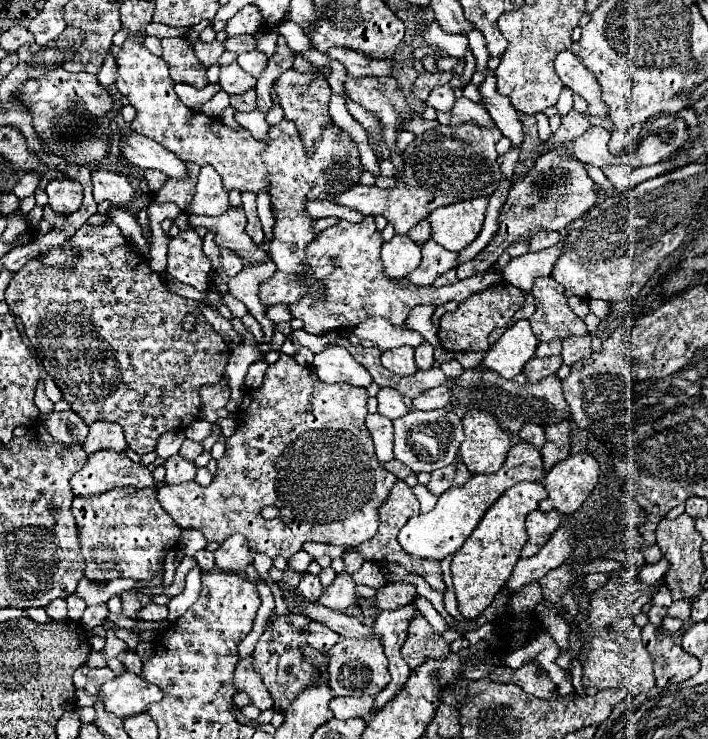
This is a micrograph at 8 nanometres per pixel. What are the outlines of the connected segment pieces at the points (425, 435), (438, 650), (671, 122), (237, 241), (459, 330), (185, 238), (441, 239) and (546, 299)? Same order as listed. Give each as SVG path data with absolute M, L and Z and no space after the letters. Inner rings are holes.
M445 408L431 412L411 410L399 420L395 420L393 426L395 426L395 460L407 464L415 474L433 472L437 468L449 466L457 458L459 444L465 440L459 414L453 414Z
M415 616L409 626L409 636L401 648L403 660L411 670L421 666L427 658L443 660L449 654L449 644L437 634L423 616Z
M671 116L659 118L653 122L645 142L633 154L629 154L629 158L625 156L623 160L625 164L631 164L633 168L657 164L659 160L667 158L671 152L681 148L687 138L689 134L687 134L685 120L671 118Z
M229 208L223 216L217 216L217 218L191 214L187 222L191 228L205 226L207 230L215 230L217 246L233 250L243 260L243 266L255 266L269 260L267 252L259 250L259 246L253 244L249 234L245 232L247 220L241 208Z
M497 282L491 288L469 296L465 302L459 304L455 312L443 314L439 324L439 342L449 352L479 352L479 350L485 352L489 348L489 342L487 342L489 332L493 328L507 326L513 314L521 310L523 304L525 304L525 296L519 288L507 282Z
M183 230L167 246L167 272L199 292L209 290L211 260L203 254L203 240L195 230Z
M473 198L435 210L427 218L433 228L433 240L451 252L463 250L479 236L487 206L489 198Z
M551 276L535 278L531 292L537 310L529 318L529 324L539 342L587 334L585 322L567 306L563 286L559 286Z

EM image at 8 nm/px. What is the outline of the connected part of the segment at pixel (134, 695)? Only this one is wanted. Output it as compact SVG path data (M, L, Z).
M125 672L111 682L105 682L99 688L99 694L103 698L105 710L119 718L141 714L151 702L163 698L163 692L155 684L149 684L131 672Z

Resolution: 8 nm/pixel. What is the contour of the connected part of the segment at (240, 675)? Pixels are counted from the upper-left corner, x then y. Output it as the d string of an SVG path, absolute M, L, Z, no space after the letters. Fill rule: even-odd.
M253 656L239 660L237 670L235 670L235 682L237 682L239 692L247 692L259 710L267 710L273 706L273 698L271 698L267 686L263 684L263 678L255 670Z

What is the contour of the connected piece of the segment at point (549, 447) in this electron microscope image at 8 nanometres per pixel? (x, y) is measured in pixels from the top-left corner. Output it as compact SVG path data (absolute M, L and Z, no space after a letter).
M557 422L557 424L547 424L545 426L545 446L541 448L541 458L543 458L543 468L545 472L559 460L565 460L571 454L569 448L569 422Z

